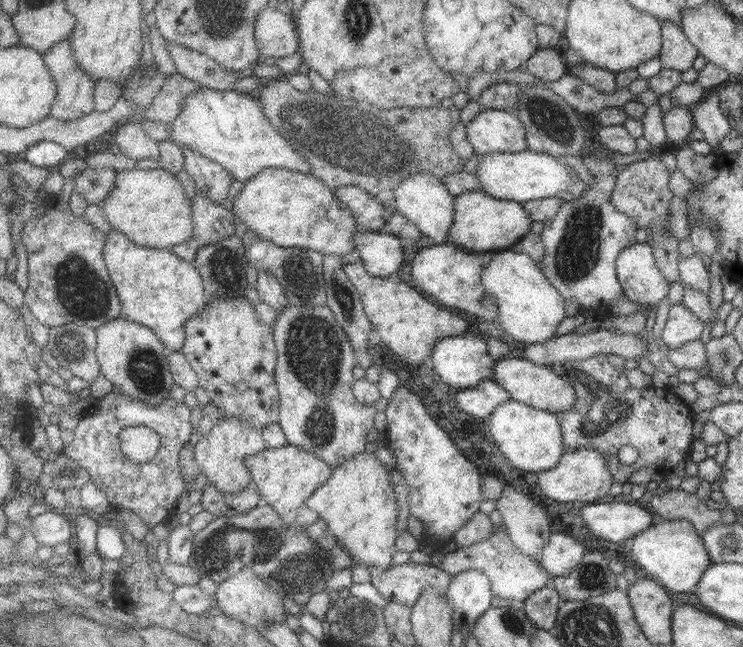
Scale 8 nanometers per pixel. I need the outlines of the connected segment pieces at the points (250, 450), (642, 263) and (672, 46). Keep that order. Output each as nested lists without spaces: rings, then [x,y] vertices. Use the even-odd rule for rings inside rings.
[[[236,417],[231,419],[220,418],[216,421],[216,425],[212,430],[207,435],[203,435],[198,442],[196,446],[196,461],[201,467],[200,471],[206,474],[209,482],[218,485],[218,488],[221,488],[222,492],[235,493],[248,488],[255,482],[254,473],[247,465],[249,456],[265,451],[269,447],[263,430],[256,428],[251,422]]]
[[[636,242],[624,248],[616,260],[616,273],[624,295],[639,305],[659,305],[670,286],[655,265],[652,247]]]
[[[663,22],[661,33],[663,43],[659,57],[663,68],[680,72],[693,68],[692,64],[698,58],[699,52],[696,46],[688,40],[681,26],[674,22]]]

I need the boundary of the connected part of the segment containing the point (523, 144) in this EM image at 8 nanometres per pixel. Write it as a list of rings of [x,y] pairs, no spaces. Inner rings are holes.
[[[484,109],[467,124],[469,143],[479,155],[529,150],[520,117],[504,110]]]

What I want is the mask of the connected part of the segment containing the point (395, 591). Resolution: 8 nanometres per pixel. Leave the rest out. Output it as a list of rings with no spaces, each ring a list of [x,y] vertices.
[[[413,560],[393,566],[388,570],[372,565],[371,581],[380,592],[394,603],[407,604],[411,608],[426,587],[435,588],[443,597],[453,579],[453,575],[440,567]]]

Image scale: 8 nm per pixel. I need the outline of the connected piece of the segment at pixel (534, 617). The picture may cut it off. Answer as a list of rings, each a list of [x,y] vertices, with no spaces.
[[[544,587],[519,604],[538,629],[554,631],[562,598],[556,589]]]

